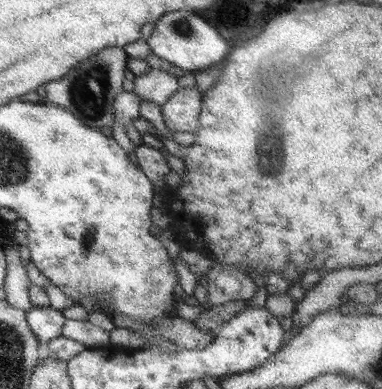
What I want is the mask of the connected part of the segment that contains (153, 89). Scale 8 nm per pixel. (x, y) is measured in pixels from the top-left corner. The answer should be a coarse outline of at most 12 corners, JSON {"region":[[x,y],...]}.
{"region":[[158,68],[135,77],[134,92],[160,107],[180,88]]}

